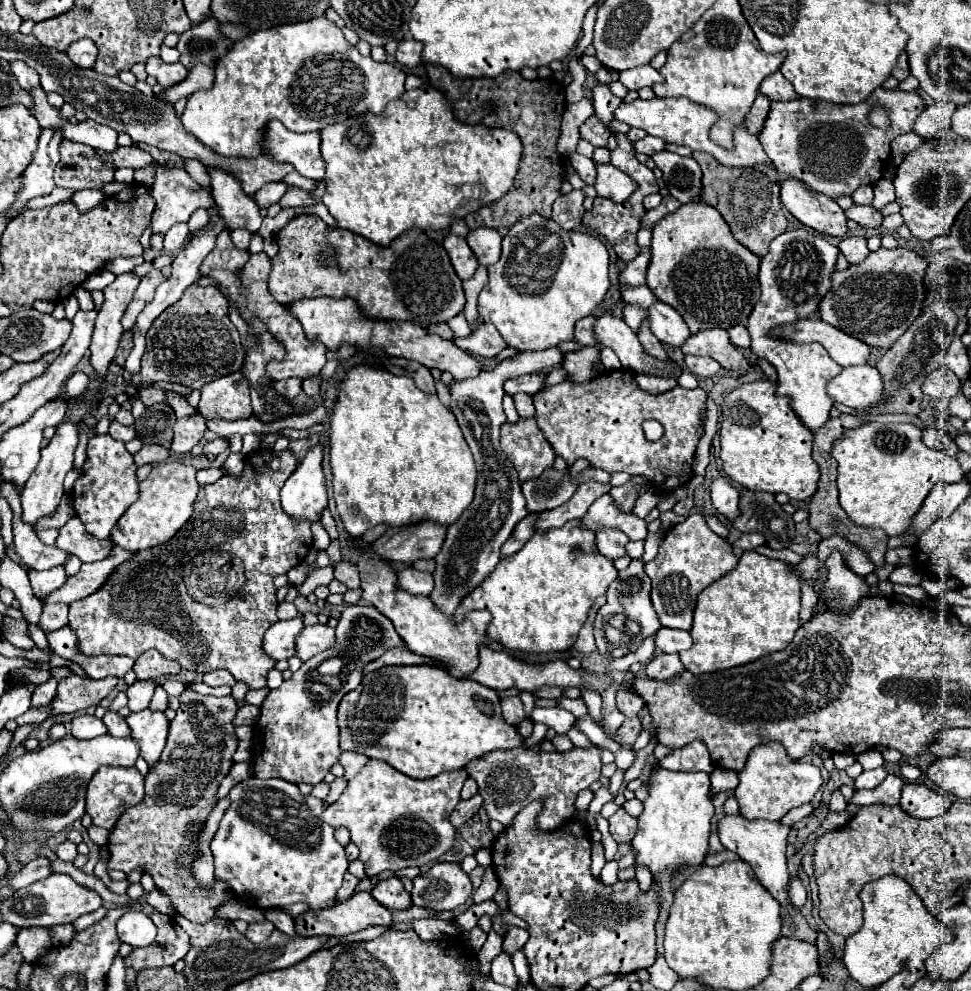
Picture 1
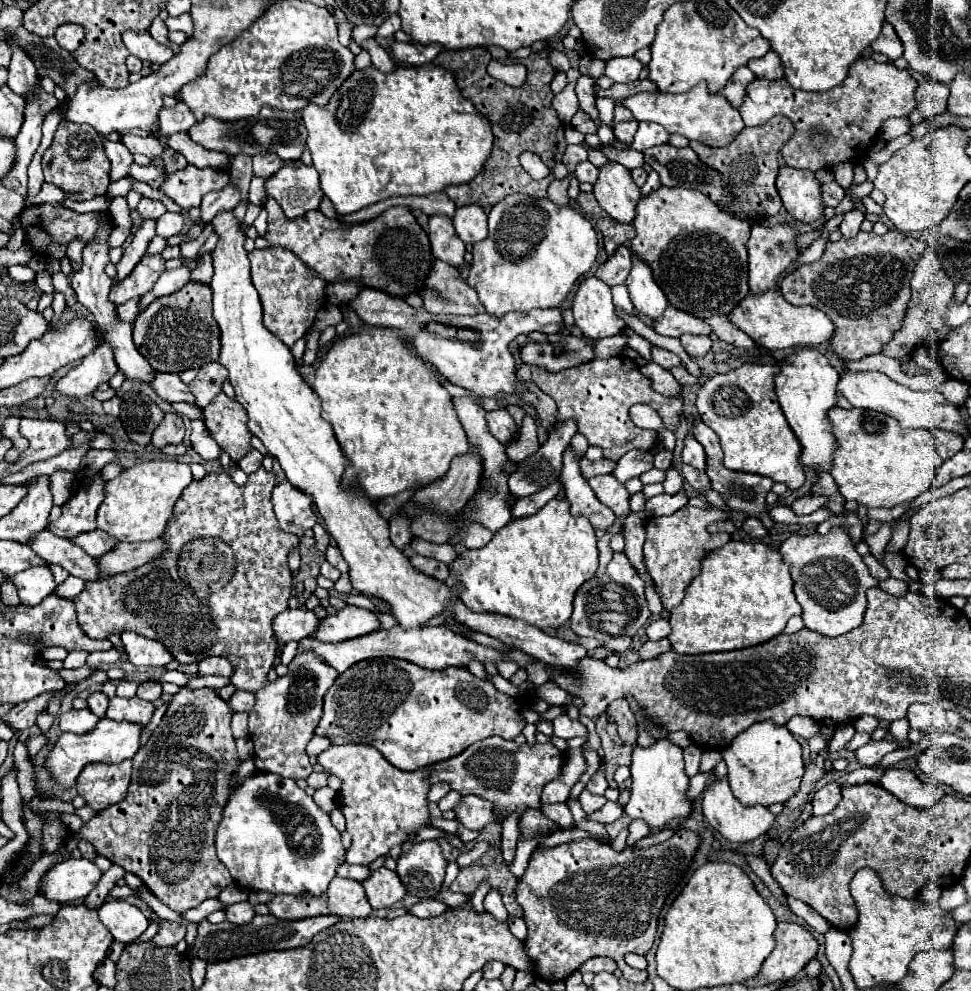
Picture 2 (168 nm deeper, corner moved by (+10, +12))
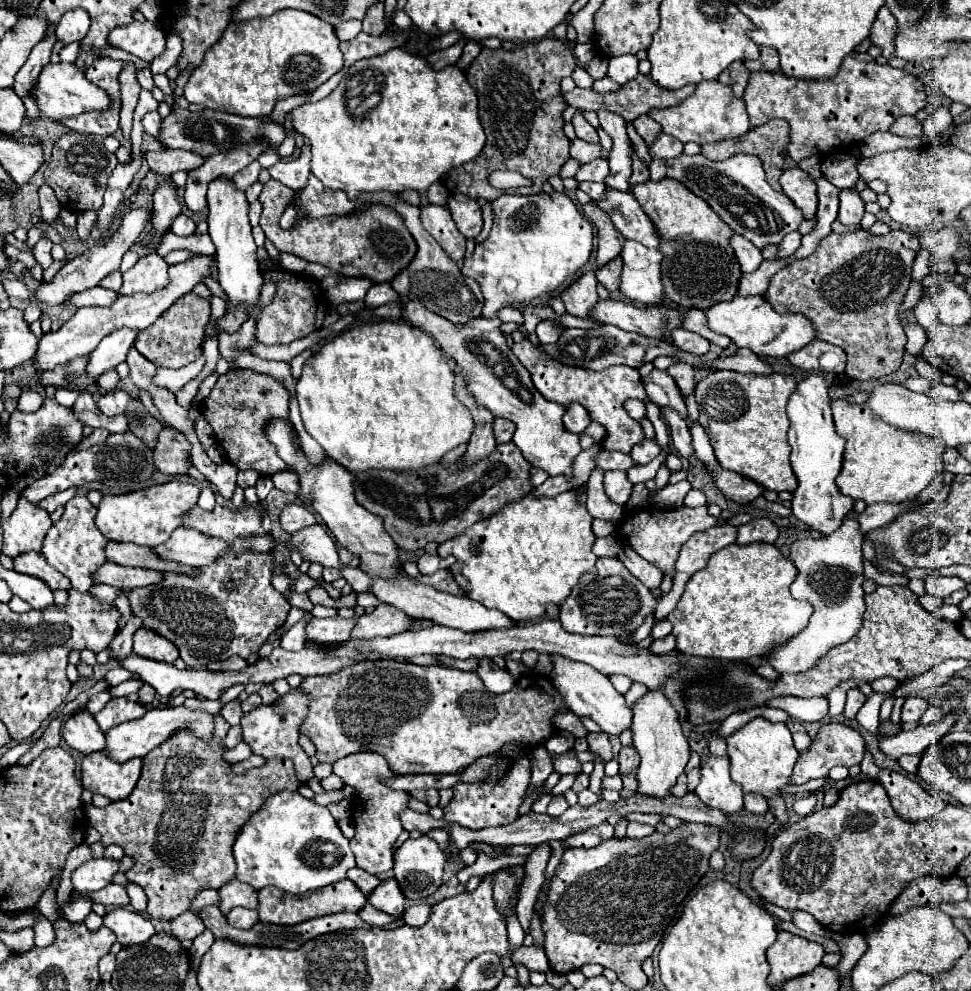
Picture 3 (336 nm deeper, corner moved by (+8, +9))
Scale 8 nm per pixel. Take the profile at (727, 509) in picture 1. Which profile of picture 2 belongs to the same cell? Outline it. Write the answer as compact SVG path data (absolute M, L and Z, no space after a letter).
M687 434L685 440L683 440L683 462L695 466L697 470L705 470L703 468L703 446L691 436Z

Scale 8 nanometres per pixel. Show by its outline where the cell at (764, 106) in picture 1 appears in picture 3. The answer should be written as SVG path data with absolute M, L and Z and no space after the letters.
M735 61L731 67L727 67L721 75L719 75L719 81L727 87L733 89L735 97L743 97L743 91L747 87L747 81L749 81L749 69L743 65L743 61Z

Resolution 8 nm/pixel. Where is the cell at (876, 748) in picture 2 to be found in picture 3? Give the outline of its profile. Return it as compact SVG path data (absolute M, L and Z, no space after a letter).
M949 713L943 719L927 725L927 727L919 725L911 731L901 731L893 737L879 739L879 749L883 755L887 755L891 759L899 759L901 755L907 755L907 753L921 755L925 751L925 747L933 745L943 735L947 735L953 723L955 723L955 713Z

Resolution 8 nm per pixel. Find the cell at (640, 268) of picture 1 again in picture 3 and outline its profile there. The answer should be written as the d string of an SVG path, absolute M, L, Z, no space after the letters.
M615 257L613 261L609 261L607 265L599 267L595 271L597 281L607 289L607 291L617 291L619 283L621 283L621 271L623 271L623 263L621 257Z

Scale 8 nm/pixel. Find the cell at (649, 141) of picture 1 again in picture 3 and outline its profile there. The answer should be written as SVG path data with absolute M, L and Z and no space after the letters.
M661 133L649 147L649 155L653 159L671 159L671 157L679 157L681 153L683 153L683 143L665 133Z

